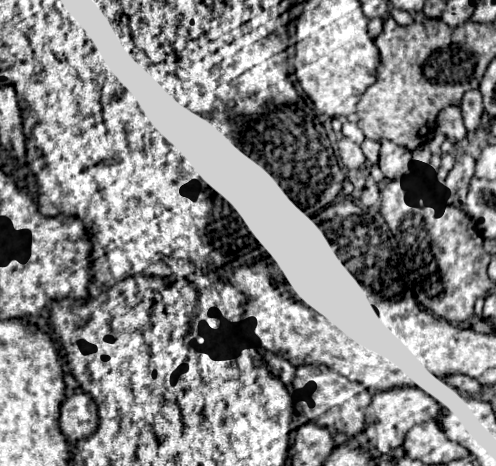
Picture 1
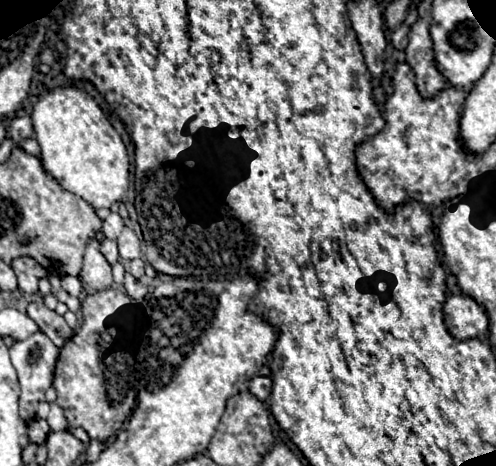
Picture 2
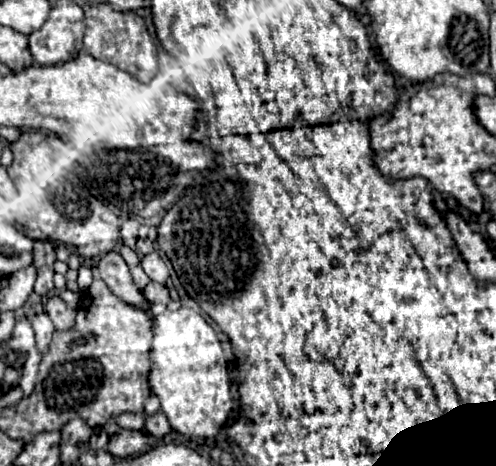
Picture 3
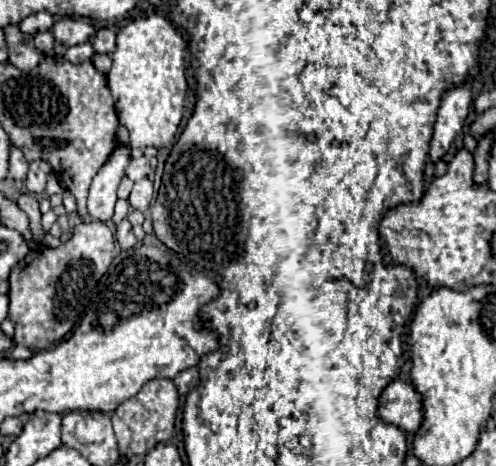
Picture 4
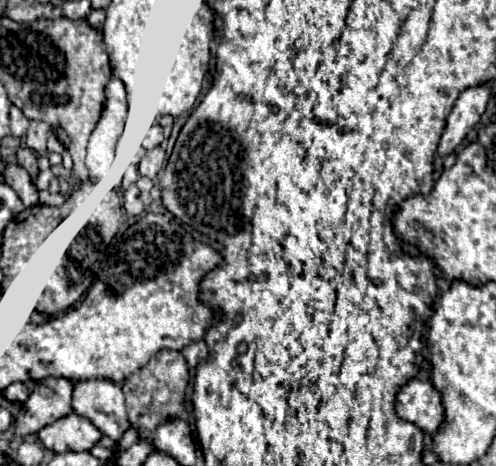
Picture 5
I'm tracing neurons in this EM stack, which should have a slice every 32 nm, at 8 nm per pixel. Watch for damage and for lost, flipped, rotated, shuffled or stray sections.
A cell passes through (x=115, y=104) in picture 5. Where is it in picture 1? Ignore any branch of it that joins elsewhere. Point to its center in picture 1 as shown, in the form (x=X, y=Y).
(x=394, y=160)

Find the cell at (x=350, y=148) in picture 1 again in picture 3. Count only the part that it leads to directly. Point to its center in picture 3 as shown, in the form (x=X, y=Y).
(x=154, y=264)

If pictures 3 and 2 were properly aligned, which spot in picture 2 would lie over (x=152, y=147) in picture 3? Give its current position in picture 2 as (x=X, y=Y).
(x=210, y=334)

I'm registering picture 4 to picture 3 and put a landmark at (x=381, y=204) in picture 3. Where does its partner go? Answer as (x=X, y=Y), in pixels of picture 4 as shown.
(x=371, y=182)

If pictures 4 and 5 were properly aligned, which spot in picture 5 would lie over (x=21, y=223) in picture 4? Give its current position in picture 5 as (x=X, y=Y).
(x=19, y=179)

